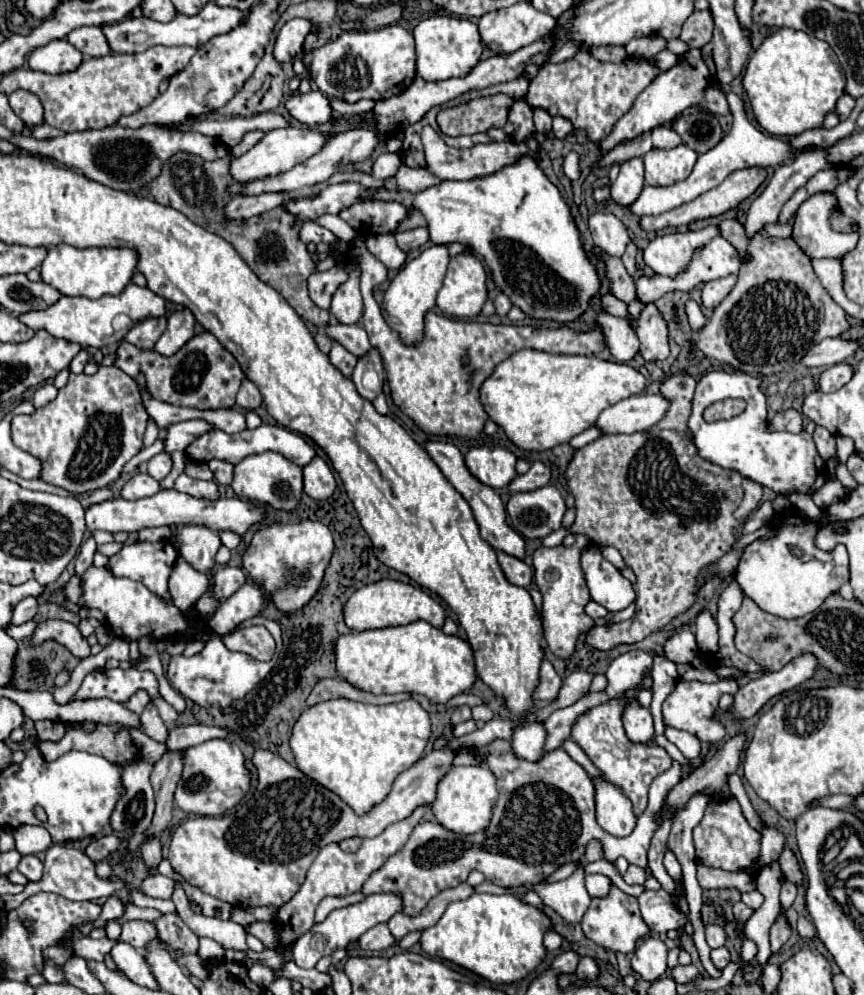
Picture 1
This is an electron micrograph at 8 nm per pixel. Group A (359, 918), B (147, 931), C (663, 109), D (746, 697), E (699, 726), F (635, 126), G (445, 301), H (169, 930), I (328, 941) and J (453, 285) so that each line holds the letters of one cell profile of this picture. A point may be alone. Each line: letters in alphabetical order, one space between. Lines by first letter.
A I
B
C F
D
E
G J
H

